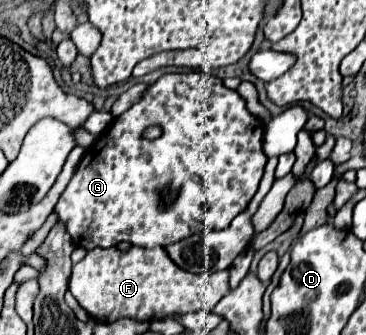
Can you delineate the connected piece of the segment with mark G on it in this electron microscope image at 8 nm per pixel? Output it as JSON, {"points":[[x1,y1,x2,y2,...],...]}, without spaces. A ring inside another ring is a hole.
{"points":[[199,69,189,71,189,73,167,73,167,75,159,77,153,85,149,85,147,91,141,95,141,99,131,109,127,109,123,115,119,115,101,133,101,137,85,151,75,175,71,177,67,189,61,193,61,199,55,205,55,215,67,227,67,233,71,235,73,245,83,247,87,251,95,249,95,247,113,247,121,241,129,241,131,245,137,245,137,247,167,247,171,243,187,239,189,235,205,231,205,229,225,229,249,205,249,201,255,195,259,181,263,177,263,167,267,163,267,155,261,149,263,133,265,133,265,123,259,117,251,115,245,99,235,89,227,89,219,77,211,77],[153,125,159,125,163,129,163,135,157,139,145,139,143,131]]}

